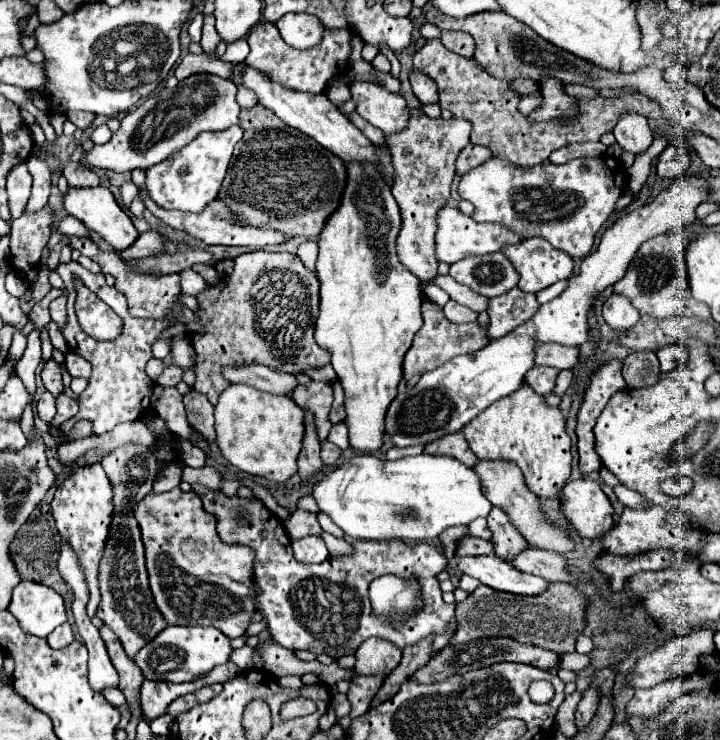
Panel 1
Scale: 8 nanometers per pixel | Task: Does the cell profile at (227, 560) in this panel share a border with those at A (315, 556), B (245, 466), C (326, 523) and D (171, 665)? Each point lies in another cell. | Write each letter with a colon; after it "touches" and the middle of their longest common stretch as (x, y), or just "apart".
A: apart
B: apart
C: apart
D: touches (202, 626)

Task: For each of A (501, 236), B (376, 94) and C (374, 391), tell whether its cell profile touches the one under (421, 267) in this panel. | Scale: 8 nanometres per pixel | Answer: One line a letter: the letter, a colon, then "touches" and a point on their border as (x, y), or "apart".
A: touches (435, 233)
B: touches (404, 128)
C: touches (396, 239)

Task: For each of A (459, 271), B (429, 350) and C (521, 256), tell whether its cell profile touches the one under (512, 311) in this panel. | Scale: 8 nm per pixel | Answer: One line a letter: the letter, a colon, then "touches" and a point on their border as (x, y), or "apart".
A: touches (503, 292)
B: touches (486, 335)
C: touches (525, 291)

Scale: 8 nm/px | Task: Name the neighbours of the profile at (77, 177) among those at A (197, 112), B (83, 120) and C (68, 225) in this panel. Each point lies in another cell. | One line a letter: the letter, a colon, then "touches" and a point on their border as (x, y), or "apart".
A: touches (91, 168)
B: apart
C: apart

